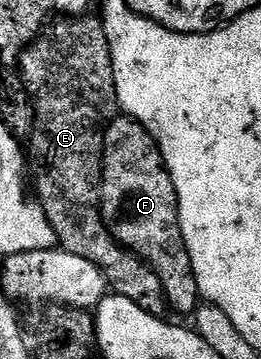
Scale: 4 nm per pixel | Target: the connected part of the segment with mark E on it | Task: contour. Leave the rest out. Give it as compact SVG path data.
M61 17L58 23L50 22L48 26L42 30L41 34L26 47L21 54L21 66L19 68L21 79L25 82L25 88L29 94L29 98L33 101L33 129L28 136L27 155L31 160L31 179L37 182L36 202L41 204L43 213L47 217L47 221L51 221L51 229L55 229L57 234L57 242L60 250L67 253L75 253L75 257L83 257L83 261L91 261L91 265L98 267L103 273L108 290L114 295L122 295L127 297L127 301L135 301L135 305L139 305L139 309L143 309L152 315L164 316L170 310L169 302L165 300L165 290L157 276L149 264L137 256L132 255L126 247L116 243L113 235L105 227L105 222L101 216L101 162L103 161L103 153L105 152L105 128L118 118L119 104L117 101L117 86L115 85L115 73L113 72L113 62L111 61L111 49L109 42L105 36L105 24L100 18L93 17Z

